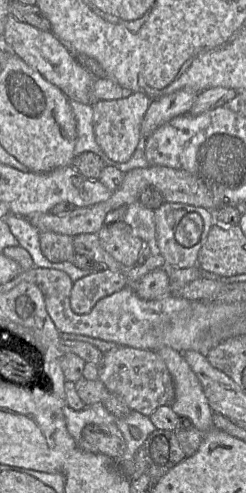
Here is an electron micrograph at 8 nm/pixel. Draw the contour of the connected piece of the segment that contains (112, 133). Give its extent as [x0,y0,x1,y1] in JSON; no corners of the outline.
[93,92,151,163]

